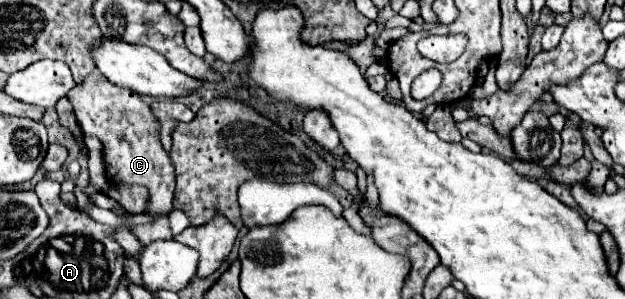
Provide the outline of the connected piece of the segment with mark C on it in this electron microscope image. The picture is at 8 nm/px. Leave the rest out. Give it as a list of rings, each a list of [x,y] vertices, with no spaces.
[[[94,70],[82,84],[68,92],[74,106],[76,120],[84,138],[94,136],[102,144],[102,160],[110,186],[144,186],[150,194],[146,202],[146,216],[158,220],[170,214],[174,198],[174,166],[168,152],[158,142],[158,122],[152,118],[150,106],[142,102],[140,94],[110,84],[98,70]]]

